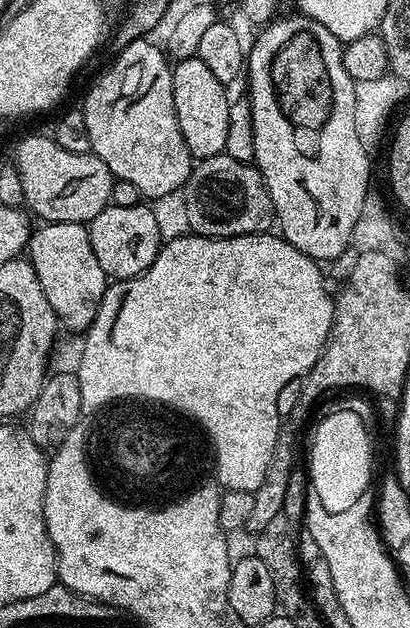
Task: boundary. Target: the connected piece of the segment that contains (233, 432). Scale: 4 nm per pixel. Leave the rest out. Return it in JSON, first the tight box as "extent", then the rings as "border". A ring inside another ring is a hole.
{"extent":[75,233,335,491],"border":[[[188,233],[164,240],[155,261],[142,275],[137,275],[133,279],[119,279],[106,286],[103,301],[95,313],[95,321],[89,326],[88,331],[84,332],[85,344],[81,347],[81,360],[78,361],[77,367],[75,366],[82,408],[92,413],[100,411],[102,407],[114,401],[148,401],[153,405],[176,409],[186,416],[194,415],[205,426],[204,434],[207,439],[209,434],[208,442],[211,447],[213,442],[217,482],[225,491],[257,491],[267,477],[267,469],[273,460],[277,434],[281,428],[283,411],[277,408],[277,402],[281,399],[281,390],[288,383],[296,384],[298,380],[308,375],[315,361],[319,361],[333,328],[335,299],[332,294],[329,296],[329,291],[325,288],[327,279],[322,268],[320,271],[317,267],[320,267],[318,260],[307,257],[307,253],[295,249],[295,245],[291,245],[277,233],[236,235],[226,239],[211,239],[208,235]]]}

